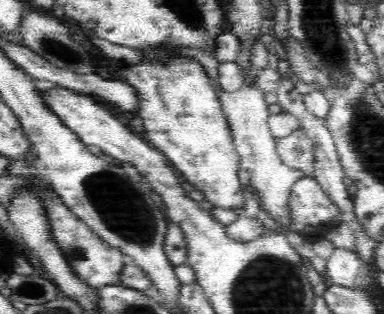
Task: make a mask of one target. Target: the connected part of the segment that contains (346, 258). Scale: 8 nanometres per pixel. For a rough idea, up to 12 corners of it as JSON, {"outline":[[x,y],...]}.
{"outline":[[335,247],[326,264],[333,285],[353,287],[361,260]]}

